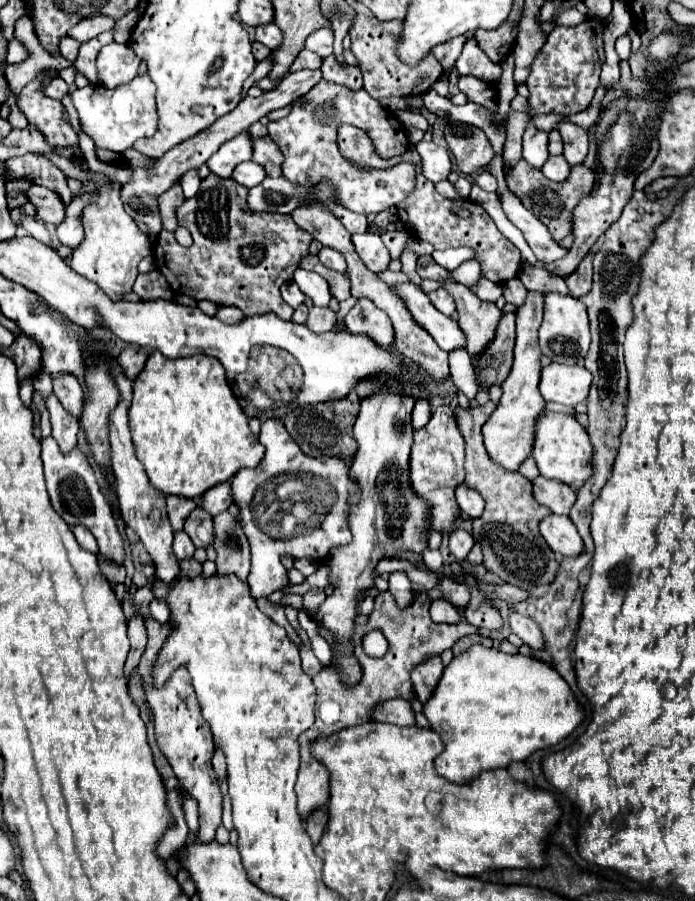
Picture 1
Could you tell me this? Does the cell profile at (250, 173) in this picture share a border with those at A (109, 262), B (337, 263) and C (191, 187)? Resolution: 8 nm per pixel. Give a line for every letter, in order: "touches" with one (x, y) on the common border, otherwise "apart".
A: apart
B: apart
C: apart

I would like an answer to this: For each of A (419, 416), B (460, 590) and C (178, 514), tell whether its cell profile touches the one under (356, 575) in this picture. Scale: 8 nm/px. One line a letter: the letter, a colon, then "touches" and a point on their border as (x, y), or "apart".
A: touches (411, 416)
B: apart
C: apart

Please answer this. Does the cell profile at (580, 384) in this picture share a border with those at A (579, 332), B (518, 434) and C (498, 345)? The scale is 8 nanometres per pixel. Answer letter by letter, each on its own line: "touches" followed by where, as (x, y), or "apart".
A: touches (567, 363)
B: touches (538, 386)
C: apart

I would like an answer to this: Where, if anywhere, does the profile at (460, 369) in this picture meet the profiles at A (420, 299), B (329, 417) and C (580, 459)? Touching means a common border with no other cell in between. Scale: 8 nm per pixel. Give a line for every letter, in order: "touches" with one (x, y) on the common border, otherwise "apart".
A: touches (456, 347)
B: apart
C: apart

